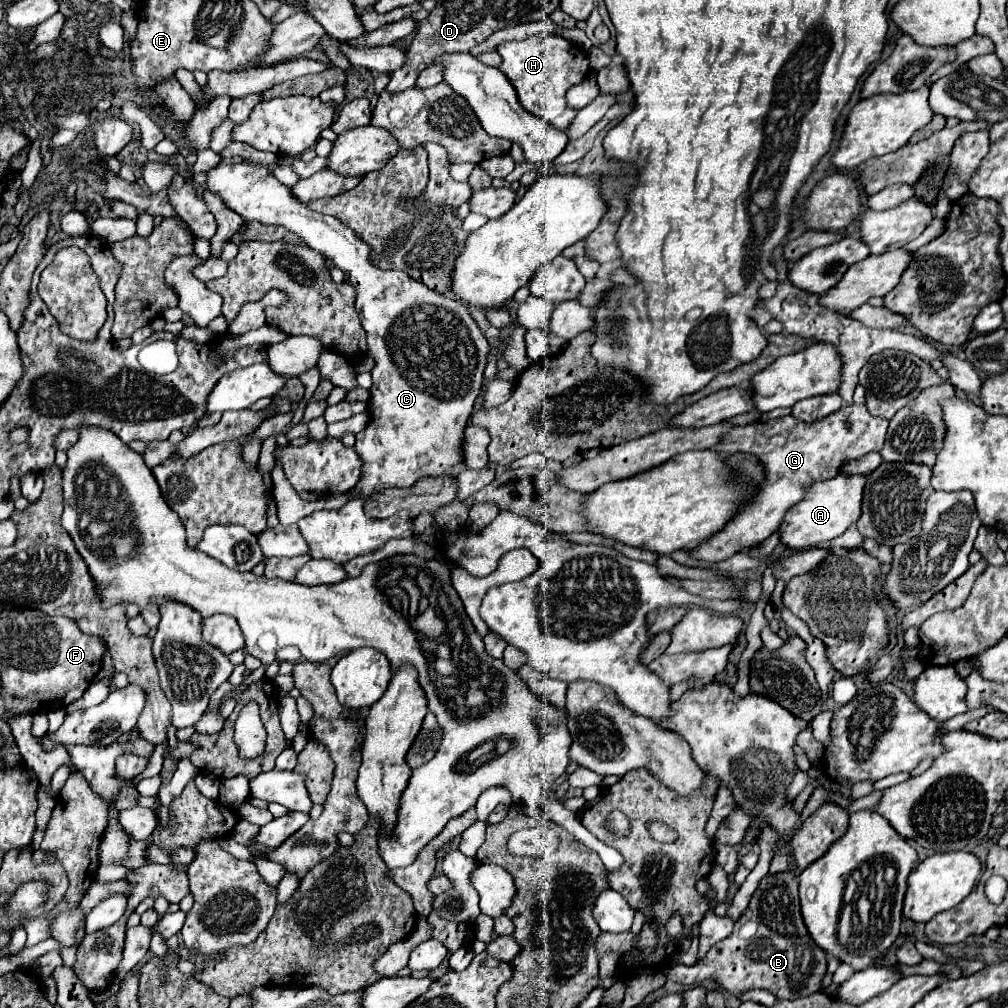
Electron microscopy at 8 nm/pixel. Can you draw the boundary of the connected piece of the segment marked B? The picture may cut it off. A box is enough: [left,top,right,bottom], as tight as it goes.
[667,872,827,1000]

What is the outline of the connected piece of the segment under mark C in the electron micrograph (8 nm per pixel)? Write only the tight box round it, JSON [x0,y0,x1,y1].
[207,164,489,498]

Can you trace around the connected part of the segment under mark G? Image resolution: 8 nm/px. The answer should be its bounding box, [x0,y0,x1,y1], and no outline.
[691,404,887,562]

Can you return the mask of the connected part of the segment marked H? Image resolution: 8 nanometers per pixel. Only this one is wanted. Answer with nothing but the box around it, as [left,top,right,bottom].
[497,32,589,130]

